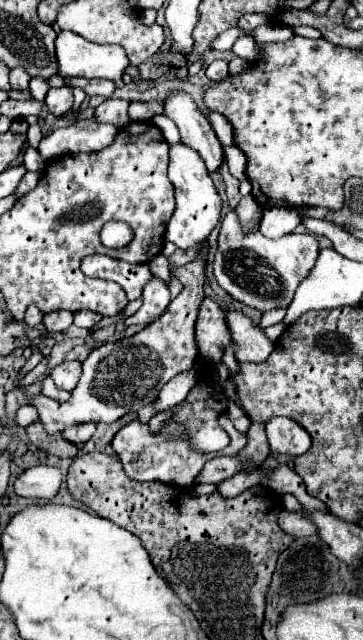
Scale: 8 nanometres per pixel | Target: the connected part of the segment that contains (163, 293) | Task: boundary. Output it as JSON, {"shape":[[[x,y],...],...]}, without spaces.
{"shape":[[[152,275],[152,279],[146,283],[144,287],[144,303],[142,307],[126,319],[126,325],[134,325],[134,323],[150,323],[154,321],[158,315],[164,313],[164,309],[170,303],[170,291],[168,285],[164,281],[160,281],[160,277]]]}

